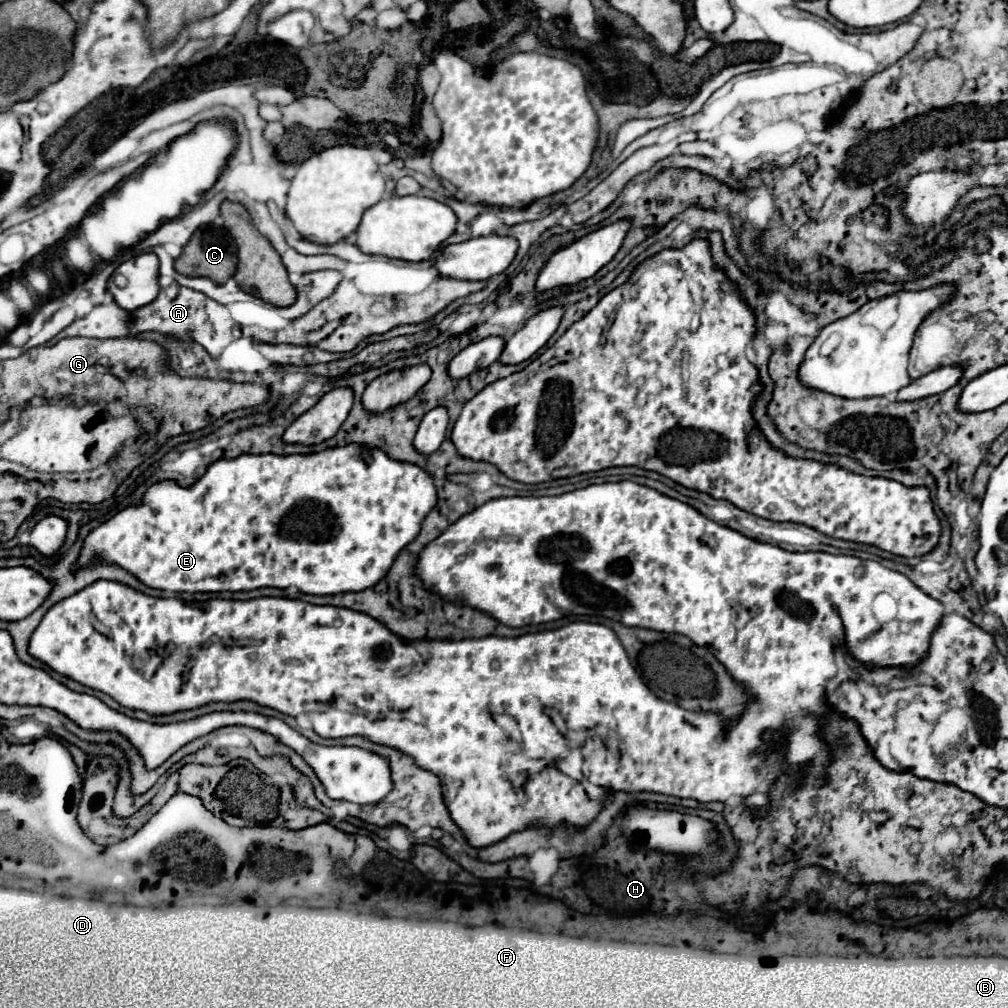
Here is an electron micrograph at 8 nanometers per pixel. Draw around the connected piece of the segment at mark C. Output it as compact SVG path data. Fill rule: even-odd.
M201 227L193 233L183 253L175 259L175 269L189 277L207 277L225 283L237 269L237 247L223 227Z

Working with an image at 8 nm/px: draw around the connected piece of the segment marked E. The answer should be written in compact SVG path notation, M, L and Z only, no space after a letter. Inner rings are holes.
M349 443L343 447L325 449L325 451L311 453L311 455L285 455L285 457L273 455L273 453L267 453L267 455L243 453L235 459L219 459L219 461L211 463L207 467L207 471L189 487L181 487L177 481L171 481L171 479L153 483L145 491L139 505L125 507L123 511L119 511L117 515L113 515L109 521L101 523L99 527L95 527L85 537L79 559L73 565L73 571L91 565L91 561L113 563L113 565L119 565L121 569L129 571L131 575L135 575L147 587L175 591L175 593L181 593L181 591L189 591L189 593L195 593L195 591L251 591L257 587L285 589L291 585L295 585L299 591L309 593L309 595L337 595L337 593L347 593L347 591L365 591L365 589L377 585L387 575L393 561L401 553L401 549L405 545L409 545L419 535L423 519L427 517L427 513L435 505L437 505L437 491L435 491L431 475L415 463L391 459L379 447L371 449L367 445Z

